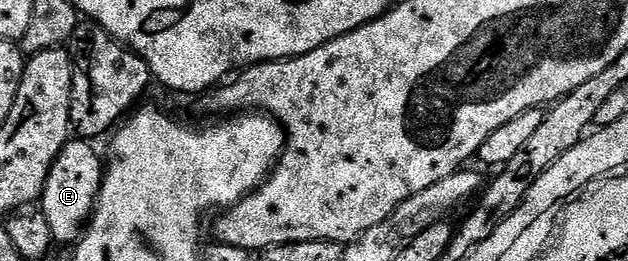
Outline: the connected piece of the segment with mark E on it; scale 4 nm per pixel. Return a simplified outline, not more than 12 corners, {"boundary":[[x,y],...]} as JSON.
{"boundary":[[69,139],[38,206],[57,245],[75,245],[106,171],[95,143]]}

